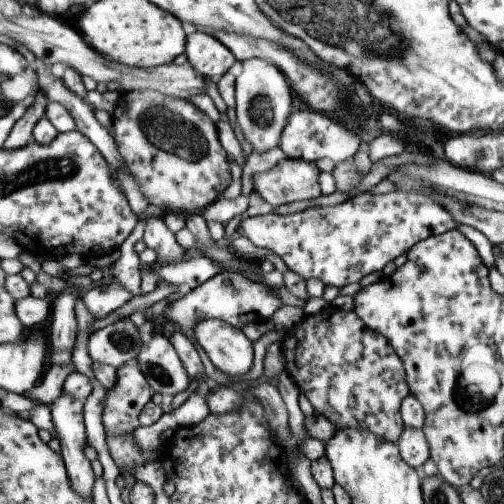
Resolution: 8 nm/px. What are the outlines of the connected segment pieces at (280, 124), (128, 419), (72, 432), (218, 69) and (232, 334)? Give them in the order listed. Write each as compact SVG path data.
M255 57L243 60L242 63L243 68L235 82L237 121L241 124L245 138L253 146L252 150L271 152L273 148L281 146L285 126L295 108L295 100L293 100L295 92L287 80L287 75L268 60Z
M138 359L119 367L117 382L113 390L107 390L103 424L107 438L134 434L142 426L140 416L153 398L150 381L141 368Z
M62 393L61 398L55 400L55 404L53 404L52 414L55 428L57 428L57 434L59 434L58 440L61 453L67 465L69 478L71 478L71 482L73 482L73 488L75 488L83 498L92 498L93 486L95 486L95 480L97 480L97 478L95 478L91 460L85 456L85 448L87 448L90 442L88 441L85 424L84 402Z
M201 29L187 37L186 58L197 72L215 82L225 76L238 61L234 52L219 38Z
M201 320L195 338L211 364L229 376L245 376L255 360L253 341L224 320Z

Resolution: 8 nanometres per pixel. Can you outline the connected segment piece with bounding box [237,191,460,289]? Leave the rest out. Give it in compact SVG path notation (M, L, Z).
M392 191L390 193L381 195L375 194L374 196L365 192L351 197L348 200L345 200L345 202L341 202L341 204L335 204L335 206L315 206L290 215L268 213L266 215L259 215L255 217L244 216L237 228L237 235L245 236L245 238L248 238L255 246L258 246L259 248L267 248L267 250L271 250L286 263L286 266L291 271L294 271L299 276L303 277L304 280L307 280L307 278L317 278L317 280L321 280L324 286L335 286L335 288L341 289L343 286L347 286L347 284L359 282L363 276L367 276L367 274L371 274L371 272L379 272L379 270L381 271L387 262L391 262L394 258L397 258L397 256L405 254L415 243L418 243L420 240L423 240L428 236L440 235L448 230L456 229L459 224L459 222L455 222L455 220L453 220L453 218L447 214L447 210L443 210L443 206L441 206L441 204L433 202L431 198L428 196L423 196L423 194L417 194L416 192Z

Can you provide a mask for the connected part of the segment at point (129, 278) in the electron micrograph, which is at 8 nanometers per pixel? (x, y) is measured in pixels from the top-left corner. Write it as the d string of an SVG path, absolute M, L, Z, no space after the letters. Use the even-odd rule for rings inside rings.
M137 214L137 228L133 230L133 234L123 242L123 252L121 258L115 260L108 275L119 282L124 288L127 288L131 294L139 295L141 291L141 272L138 269L141 260L139 255L133 251L133 246L136 241L143 239L144 236L144 222L143 218Z

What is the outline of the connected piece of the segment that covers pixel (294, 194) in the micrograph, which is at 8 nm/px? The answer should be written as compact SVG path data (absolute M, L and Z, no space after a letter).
M281 159L270 164L267 172L253 174L254 190L273 207L299 200L310 200L321 195L319 184L317 184L319 172L320 170L317 170L311 161Z

